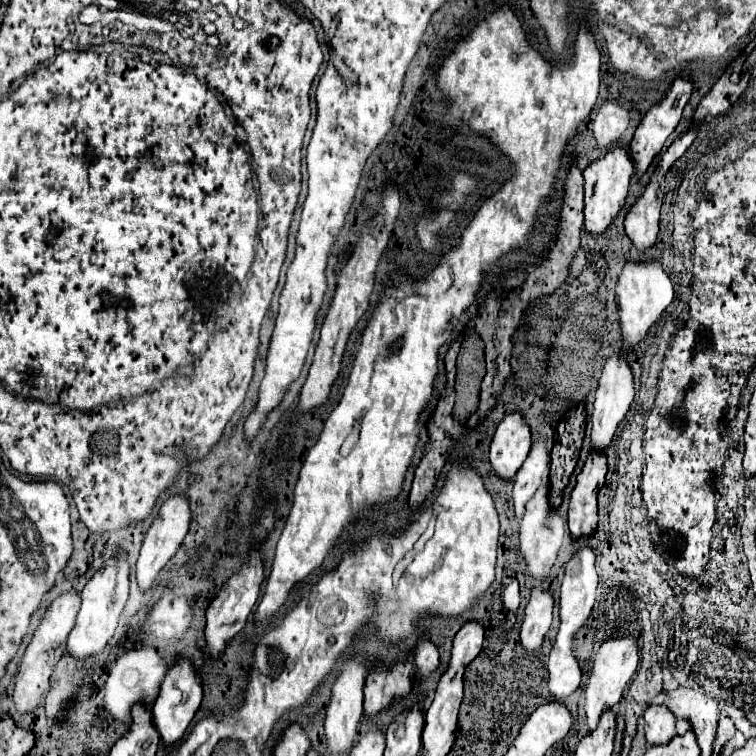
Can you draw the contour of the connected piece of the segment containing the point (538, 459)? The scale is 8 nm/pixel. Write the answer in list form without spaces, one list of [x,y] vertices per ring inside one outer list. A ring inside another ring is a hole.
[[[535,441],[531,453],[513,481],[513,503],[515,503],[515,519],[519,521],[525,513],[525,505],[535,495],[535,491],[543,483],[543,473],[549,469],[549,453],[545,441]]]

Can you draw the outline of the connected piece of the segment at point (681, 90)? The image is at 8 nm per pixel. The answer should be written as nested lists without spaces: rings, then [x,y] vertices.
[[[675,79],[675,83],[673,83],[671,91],[667,93],[667,97],[665,97],[661,103],[657,103],[655,107],[651,107],[651,111],[649,111],[649,113],[643,117],[643,121],[639,123],[639,127],[637,127],[635,135],[633,135],[631,147],[629,147],[629,157],[631,157],[631,161],[633,161],[633,165],[635,165],[635,173],[639,173],[639,177],[645,175],[647,167],[653,163],[653,159],[655,159],[655,157],[659,155],[659,151],[663,149],[667,137],[669,137],[669,135],[675,131],[675,127],[679,125],[679,121],[681,121],[681,111],[683,111],[685,103],[689,101],[689,95],[691,95],[691,87],[693,87],[693,85],[691,85],[689,81],[685,81],[685,79]]]

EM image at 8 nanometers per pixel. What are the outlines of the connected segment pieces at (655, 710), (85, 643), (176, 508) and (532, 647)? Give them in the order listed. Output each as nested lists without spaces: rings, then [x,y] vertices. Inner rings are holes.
[[[651,705],[645,715],[645,737],[647,737],[647,747],[655,745],[667,745],[675,735],[675,715],[663,707],[663,705]]]
[[[119,553],[117,559],[105,561],[103,569],[95,573],[81,591],[81,609],[77,615],[77,625],[67,637],[67,651],[71,657],[83,661],[87,657],[99,655],[109,647],[109,641],[117,629],[117,621],[127,601],[127,595],[129,595],[129,565],[125,561],[125,555]]]
[[[175,495],[169,497],[161,509],[159,509],[159,517],[153,521],[151,529],[145,535],[143,547],[141,547],[141,555],[137,559],[137,585],[141,593],[147,593],[153,587],[155,577],[159,575],[159,571],[165,567],[165,563],[175,555],[175,551],[181,547],[187,531],[189,531],[189,521],[191,521],[191,513],[189,513],[189,505],[185,495]]]
[[[533,589],[531,599],[525,607],[525,619],[521,625],[521,643],[525,651],[539,651],[543,639],[551,627],[553,597],[549,591]]]

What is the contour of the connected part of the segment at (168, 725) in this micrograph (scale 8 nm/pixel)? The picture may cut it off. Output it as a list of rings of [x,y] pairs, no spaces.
[[[179,661],[175,667],[169,669],[169,673],[161,685],[161,693],[159,693],[159,697],[151,709],[153,725],[155,725],[157,733],[161,735],[161,743],[165,747],[175,745],[185,735],[185,731],[187,731],[191,719],[195,717],[199,705],[201,705],[201,681],[193,673],[191,661]]]

